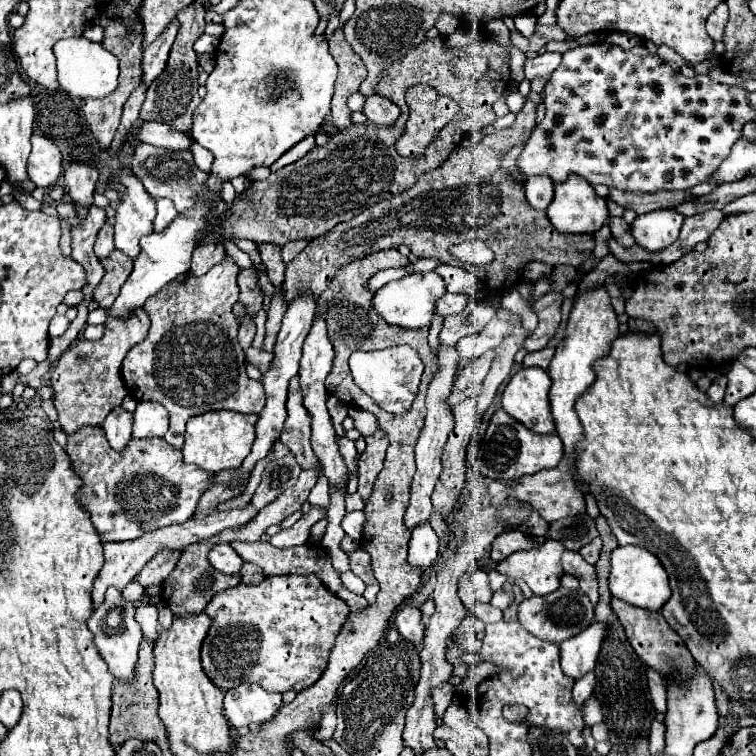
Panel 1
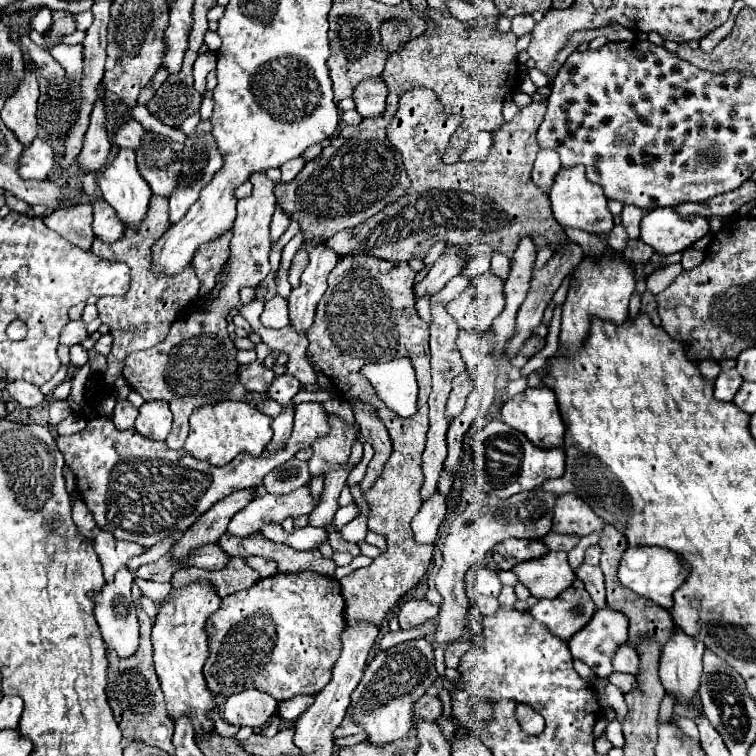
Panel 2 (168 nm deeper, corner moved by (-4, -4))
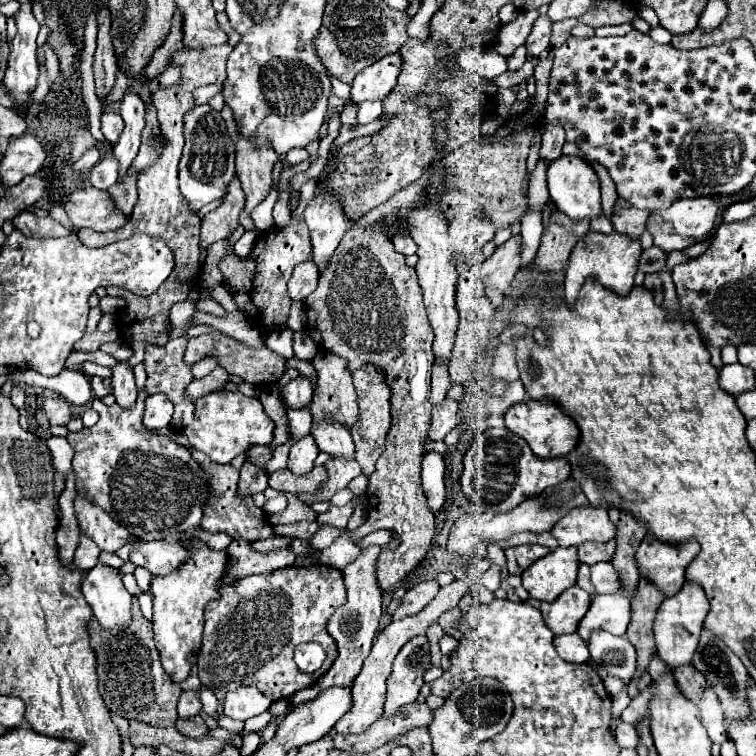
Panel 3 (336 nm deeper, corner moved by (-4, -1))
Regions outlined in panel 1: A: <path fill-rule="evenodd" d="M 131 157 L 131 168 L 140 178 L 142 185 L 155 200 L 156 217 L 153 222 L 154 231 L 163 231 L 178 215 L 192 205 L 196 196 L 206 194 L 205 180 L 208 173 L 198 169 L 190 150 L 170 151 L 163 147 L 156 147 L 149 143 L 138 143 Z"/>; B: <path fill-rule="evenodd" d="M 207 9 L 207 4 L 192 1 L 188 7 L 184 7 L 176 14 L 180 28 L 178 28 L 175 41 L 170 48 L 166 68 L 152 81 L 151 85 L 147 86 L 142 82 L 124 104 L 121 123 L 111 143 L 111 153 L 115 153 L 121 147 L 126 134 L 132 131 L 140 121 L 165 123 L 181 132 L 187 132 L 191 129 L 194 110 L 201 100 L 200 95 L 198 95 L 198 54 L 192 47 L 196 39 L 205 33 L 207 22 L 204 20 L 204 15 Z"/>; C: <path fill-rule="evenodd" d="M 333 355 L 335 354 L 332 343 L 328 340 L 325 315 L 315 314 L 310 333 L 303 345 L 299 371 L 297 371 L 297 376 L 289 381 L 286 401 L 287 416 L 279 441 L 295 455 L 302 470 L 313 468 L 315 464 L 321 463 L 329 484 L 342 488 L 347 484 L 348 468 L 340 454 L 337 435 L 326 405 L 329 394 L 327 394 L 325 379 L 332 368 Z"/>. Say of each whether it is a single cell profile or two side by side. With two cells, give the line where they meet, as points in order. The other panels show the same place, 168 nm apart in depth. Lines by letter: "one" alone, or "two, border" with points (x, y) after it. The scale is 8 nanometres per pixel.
A: two, border (154, 199), (160, 197), (168, 198), (173, 202), (178, 211)
B: two, border (148, 86), (138, 113), (140, 120)
C: two, border (297, 376), (301, 401), (309, 420), (311, 449), (319, 462)

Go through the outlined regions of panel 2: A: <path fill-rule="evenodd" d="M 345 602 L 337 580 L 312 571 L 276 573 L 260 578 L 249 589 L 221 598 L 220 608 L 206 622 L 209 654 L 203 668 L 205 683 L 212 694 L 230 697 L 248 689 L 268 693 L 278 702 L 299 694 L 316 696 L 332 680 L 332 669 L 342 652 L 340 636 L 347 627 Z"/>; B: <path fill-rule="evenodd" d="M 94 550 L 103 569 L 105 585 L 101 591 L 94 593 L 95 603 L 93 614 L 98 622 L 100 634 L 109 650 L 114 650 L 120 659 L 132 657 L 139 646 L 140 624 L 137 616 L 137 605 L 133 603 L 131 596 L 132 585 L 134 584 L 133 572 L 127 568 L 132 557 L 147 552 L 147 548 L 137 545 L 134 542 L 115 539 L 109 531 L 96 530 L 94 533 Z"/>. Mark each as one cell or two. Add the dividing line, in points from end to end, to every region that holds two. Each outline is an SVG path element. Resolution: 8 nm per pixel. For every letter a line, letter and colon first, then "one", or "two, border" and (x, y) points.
A: one
B: two, border (126, 568), (122, 567), (105, 584)

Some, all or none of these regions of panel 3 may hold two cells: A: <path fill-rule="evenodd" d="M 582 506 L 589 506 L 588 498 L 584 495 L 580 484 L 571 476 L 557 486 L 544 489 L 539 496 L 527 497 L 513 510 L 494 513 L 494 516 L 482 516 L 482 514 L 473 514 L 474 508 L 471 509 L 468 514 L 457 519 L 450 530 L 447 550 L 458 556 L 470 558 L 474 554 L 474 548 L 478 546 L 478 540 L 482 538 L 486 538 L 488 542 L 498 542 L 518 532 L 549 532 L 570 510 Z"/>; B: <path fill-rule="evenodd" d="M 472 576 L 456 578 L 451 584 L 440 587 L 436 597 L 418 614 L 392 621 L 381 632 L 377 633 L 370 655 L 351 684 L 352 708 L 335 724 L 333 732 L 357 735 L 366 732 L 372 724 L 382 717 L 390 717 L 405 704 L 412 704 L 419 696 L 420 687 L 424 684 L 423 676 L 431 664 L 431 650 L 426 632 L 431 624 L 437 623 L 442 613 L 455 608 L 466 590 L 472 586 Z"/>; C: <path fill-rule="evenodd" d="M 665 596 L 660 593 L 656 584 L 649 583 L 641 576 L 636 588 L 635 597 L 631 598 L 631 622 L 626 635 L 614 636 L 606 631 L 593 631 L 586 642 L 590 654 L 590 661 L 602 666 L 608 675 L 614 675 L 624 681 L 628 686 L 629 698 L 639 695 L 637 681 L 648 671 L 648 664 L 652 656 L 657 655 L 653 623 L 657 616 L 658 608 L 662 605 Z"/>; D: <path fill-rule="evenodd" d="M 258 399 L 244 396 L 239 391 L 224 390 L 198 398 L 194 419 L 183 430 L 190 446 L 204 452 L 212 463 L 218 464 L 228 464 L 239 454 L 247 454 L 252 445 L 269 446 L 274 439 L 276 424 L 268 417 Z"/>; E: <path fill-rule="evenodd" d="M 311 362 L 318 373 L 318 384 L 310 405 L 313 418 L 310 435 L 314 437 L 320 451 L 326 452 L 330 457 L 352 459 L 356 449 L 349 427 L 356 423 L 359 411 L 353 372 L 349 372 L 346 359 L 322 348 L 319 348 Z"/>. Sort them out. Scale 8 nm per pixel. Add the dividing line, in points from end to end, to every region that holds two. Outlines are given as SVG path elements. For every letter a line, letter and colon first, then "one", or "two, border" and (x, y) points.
A: one
B: two, border (424, 635), (415, 635), (409, 639), (395, 655), (391, 672), (386, 680), (383, 716)
C: two, border (626, 635), (636, 652), (636, 668), (628, 685)
D: one
E: two, border (313, 421), (332, 417), (348, 427)

